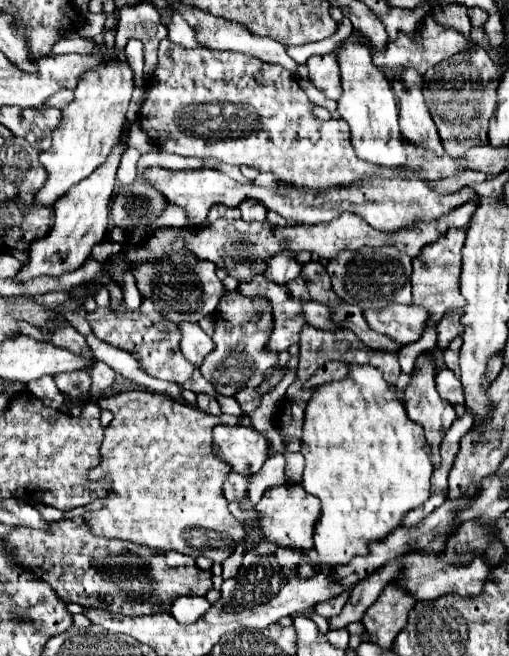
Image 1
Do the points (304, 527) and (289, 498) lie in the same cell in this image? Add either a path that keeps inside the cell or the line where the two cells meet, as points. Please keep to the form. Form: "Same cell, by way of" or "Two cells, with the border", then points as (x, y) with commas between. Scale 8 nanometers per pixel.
Same cell, by way of (296, 515)

